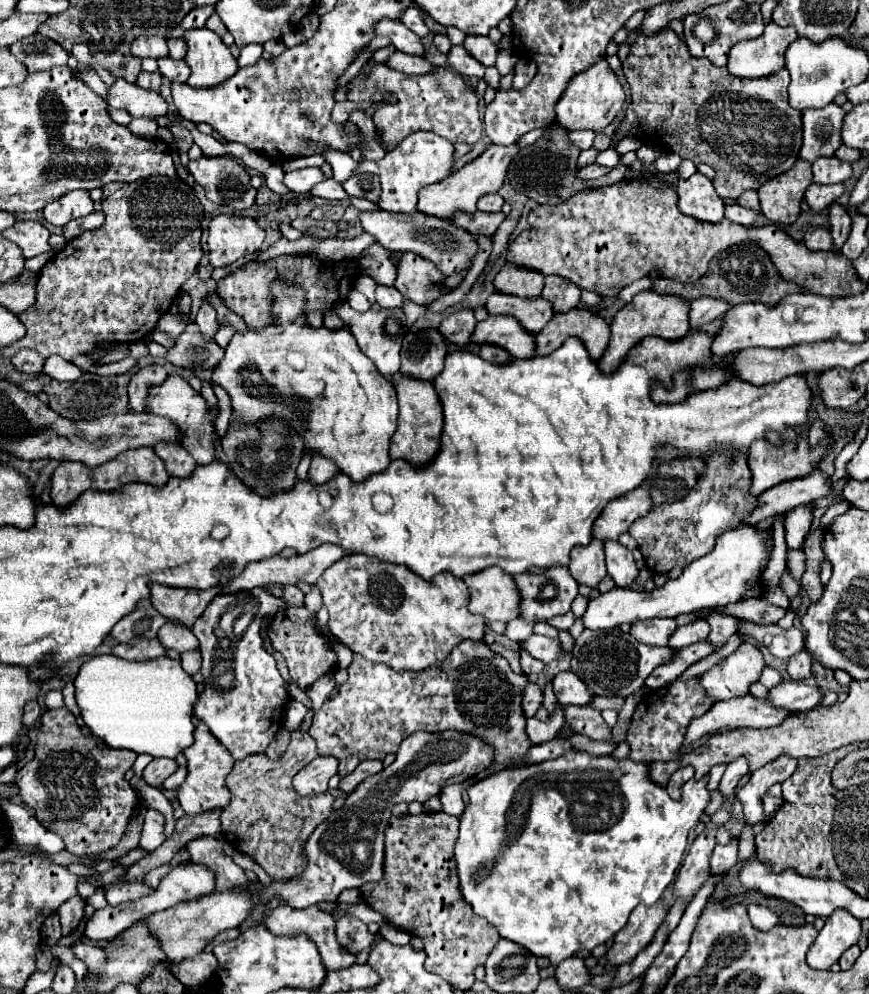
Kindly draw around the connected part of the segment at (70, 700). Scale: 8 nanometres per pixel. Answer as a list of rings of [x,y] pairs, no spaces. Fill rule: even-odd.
[[[72,681],[68,682],[62,689],[62,695],[64,699],[64,705],[75,715],[79,716],[81,711],[76,703],[75,699],[75,687]]]

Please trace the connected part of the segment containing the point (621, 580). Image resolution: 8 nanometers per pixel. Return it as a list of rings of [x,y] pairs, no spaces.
[[[605,542],[605,564],[607,574],[613,578],[617,586],[633,586],[639,570],[635,566],[633,554],[625,546],[621,546],[619,542]]]

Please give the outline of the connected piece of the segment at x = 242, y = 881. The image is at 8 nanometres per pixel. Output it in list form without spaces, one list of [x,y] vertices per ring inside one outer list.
[[[201,836],[197,840],[191,840],[187,844],[187,850],[191,852],[191,860],[193,862],[207,864],[215,872],[217,890],[245,888],[251,894],[257,892],[257,888],[247,880],[247,876],[233,862],[233,858],[223,852],[223,844],[219,840],[215,840],[213,836]]]

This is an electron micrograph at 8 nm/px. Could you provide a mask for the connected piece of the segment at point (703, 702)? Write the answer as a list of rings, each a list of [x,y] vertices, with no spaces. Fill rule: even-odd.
[[[699,676],[691,680],[677,680],[669,686],[657,688],[649,692],[637,706],[631,724],[627,728],[625,742],[629,744],[631,752],[629,758],[633,762],[653,762],[653,760],[673,760],[679,758],[679,750],[683,746],[683,734],[687,732],[687,722],[691,718],[703,716],[715,704],[713,698],[703,694],[703,686],[699,686]]]

